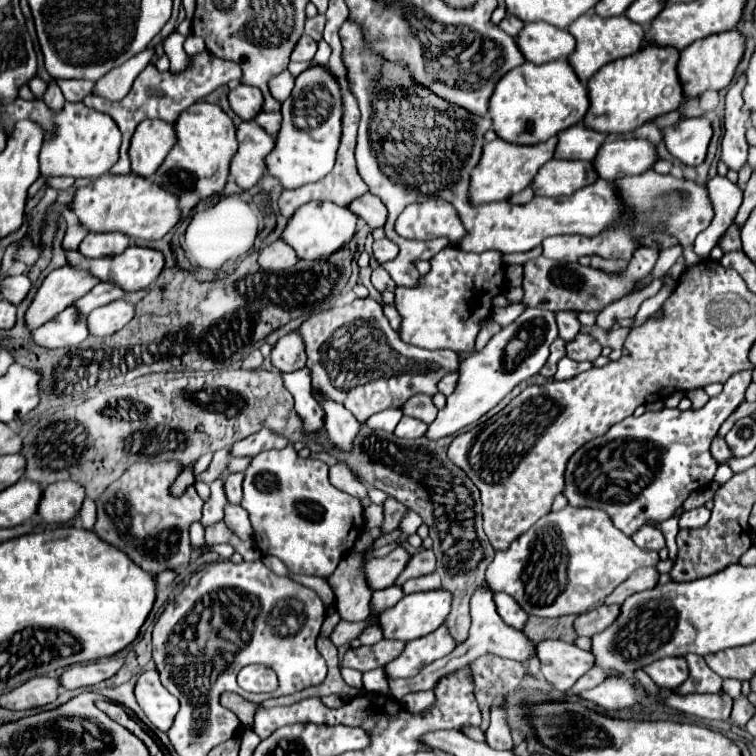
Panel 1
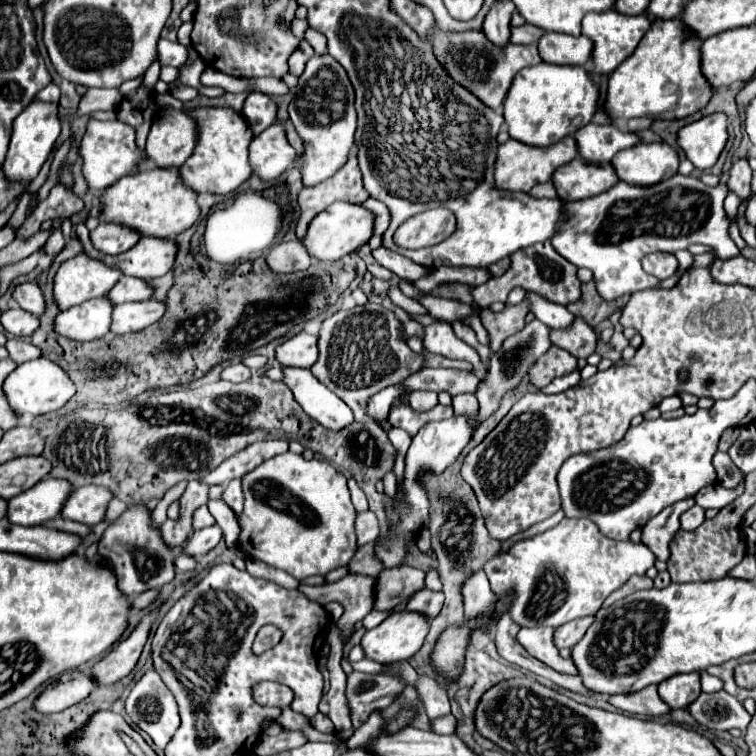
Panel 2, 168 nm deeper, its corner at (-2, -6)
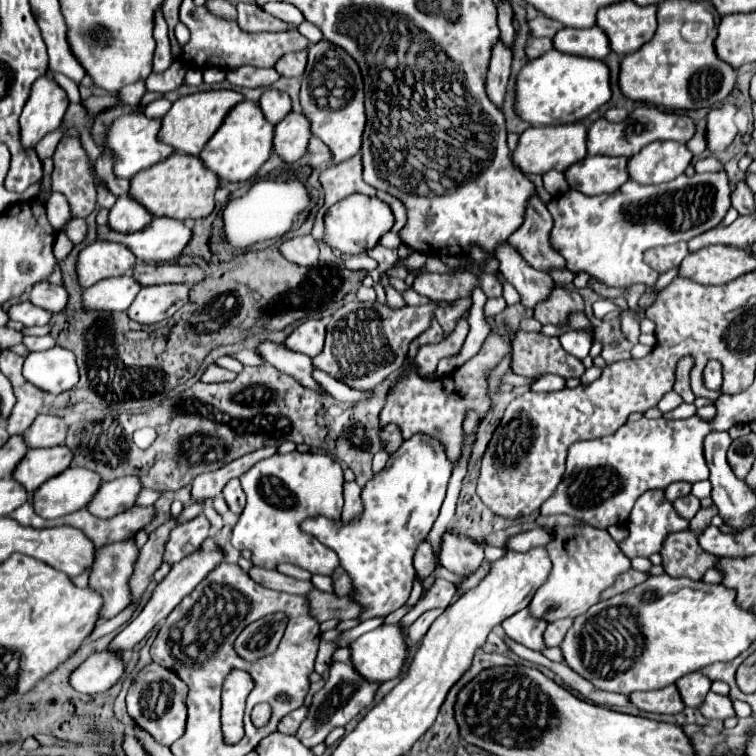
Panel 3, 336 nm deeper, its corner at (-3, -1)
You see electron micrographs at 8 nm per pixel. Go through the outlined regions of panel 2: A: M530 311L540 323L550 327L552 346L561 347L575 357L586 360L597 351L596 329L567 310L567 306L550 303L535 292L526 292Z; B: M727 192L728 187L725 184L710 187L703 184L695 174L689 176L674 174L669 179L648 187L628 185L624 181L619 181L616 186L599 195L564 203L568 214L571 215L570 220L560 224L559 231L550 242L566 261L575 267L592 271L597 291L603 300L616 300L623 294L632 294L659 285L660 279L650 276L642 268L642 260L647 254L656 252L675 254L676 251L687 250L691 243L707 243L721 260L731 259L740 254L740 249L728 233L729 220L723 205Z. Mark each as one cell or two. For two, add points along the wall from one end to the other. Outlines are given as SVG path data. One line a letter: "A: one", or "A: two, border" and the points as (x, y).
A: two, border (576, 317), (566, 328), (550, 329)
B: one

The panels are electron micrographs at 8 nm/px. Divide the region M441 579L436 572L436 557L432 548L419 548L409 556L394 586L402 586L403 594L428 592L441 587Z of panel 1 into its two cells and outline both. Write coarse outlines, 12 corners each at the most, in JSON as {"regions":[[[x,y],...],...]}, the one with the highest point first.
{"regions":[[[432,548],[409,556],[394,586],[436,572]],[[437,572],[402,585],[403,594],[428,592],[441,587]]]}

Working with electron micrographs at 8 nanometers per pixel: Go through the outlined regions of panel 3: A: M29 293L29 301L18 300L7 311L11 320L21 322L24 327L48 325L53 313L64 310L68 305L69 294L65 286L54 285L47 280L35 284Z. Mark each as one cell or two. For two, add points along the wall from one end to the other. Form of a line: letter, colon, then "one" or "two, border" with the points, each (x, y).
A: two, border (29, 301), (41, 307), (52, 313)

